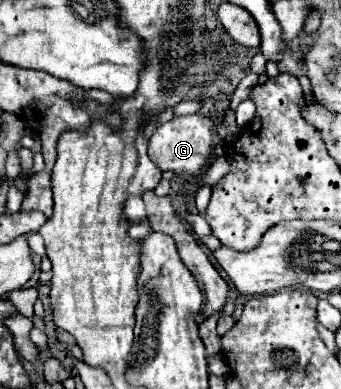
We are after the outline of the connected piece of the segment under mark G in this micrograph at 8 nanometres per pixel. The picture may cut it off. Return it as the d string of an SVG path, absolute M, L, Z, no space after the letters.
M193 114L193 116L175 116L173 120L161 124L149 142L149 158L161 168L171 170L175 174L191 174L199 176L213 154L211 142L215 138L215 122L213 118Z

